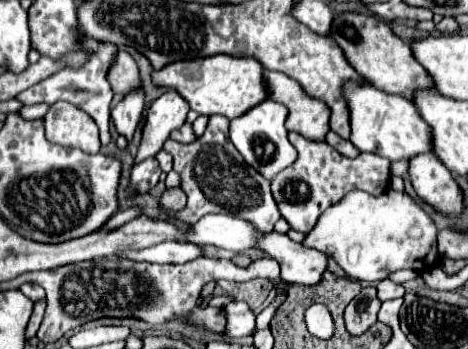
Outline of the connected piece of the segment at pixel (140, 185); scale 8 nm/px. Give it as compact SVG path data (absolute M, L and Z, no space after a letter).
M146 158L144 162L138 162L132 168L132 188L138 192L146 192L156 186L162 170L158 166L156 158Z

